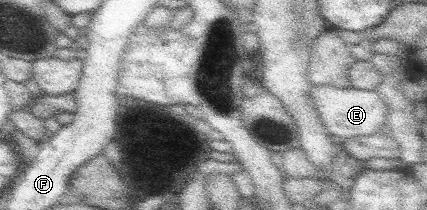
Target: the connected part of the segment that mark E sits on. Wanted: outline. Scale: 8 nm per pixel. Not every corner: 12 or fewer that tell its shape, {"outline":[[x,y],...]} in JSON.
{"outline":[[319,85],[309,92],[334,140],[382,131],[375,90]]}

